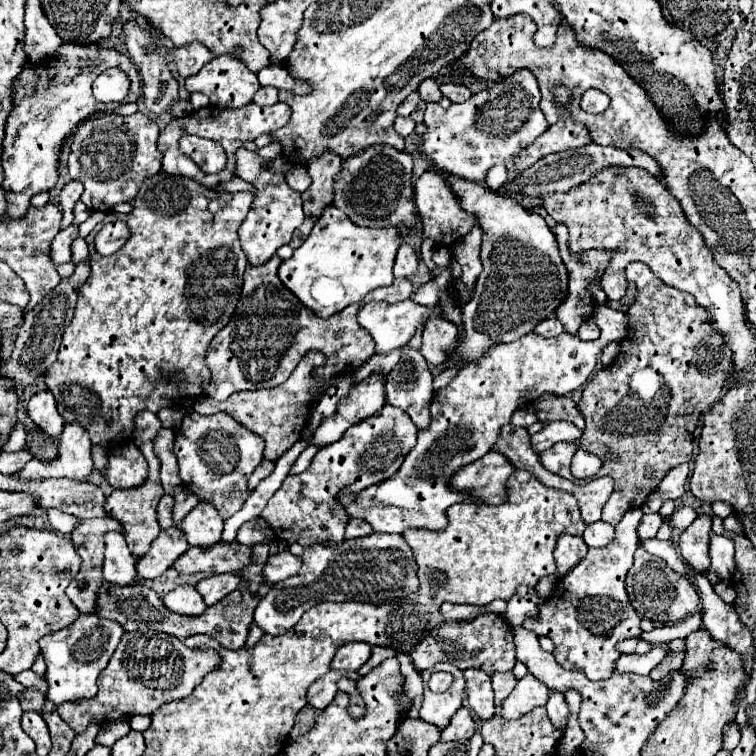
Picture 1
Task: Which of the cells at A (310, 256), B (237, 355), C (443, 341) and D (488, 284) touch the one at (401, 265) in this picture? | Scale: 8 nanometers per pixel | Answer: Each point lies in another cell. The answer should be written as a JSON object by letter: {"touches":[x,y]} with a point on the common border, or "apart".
{"A":{"touches":[395,259]},"B":{"touches":[404,277]},"C":"apart","D":"apart"}

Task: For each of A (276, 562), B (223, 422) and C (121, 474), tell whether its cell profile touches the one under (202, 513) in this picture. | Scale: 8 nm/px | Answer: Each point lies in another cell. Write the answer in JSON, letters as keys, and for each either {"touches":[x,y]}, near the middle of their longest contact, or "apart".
{"A":"apart","B":{"touches":[214,507]},"C":"apart"}

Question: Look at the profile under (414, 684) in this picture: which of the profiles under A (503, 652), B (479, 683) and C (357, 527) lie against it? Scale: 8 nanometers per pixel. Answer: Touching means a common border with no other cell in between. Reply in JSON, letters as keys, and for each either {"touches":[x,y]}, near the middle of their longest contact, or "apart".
{"A":{"touches":[415,668]},"B":"apart","C":"apart"}

